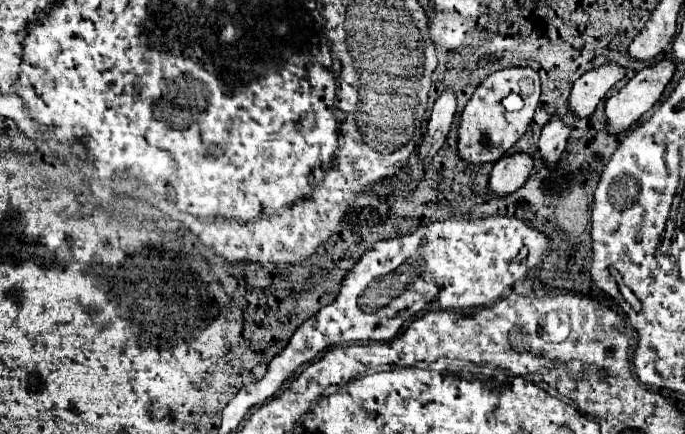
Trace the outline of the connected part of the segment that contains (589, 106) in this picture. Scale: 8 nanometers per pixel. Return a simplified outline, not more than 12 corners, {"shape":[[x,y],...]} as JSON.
{"shape":[[596,67],[576,79],[568,97],[572,115],[592,115],[624,67]]}

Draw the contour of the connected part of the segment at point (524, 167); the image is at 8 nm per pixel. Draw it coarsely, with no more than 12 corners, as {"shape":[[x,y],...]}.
{"shape":[[526,153],[494,163],[488,189],[494,197],[518,191],[530,171]]}

